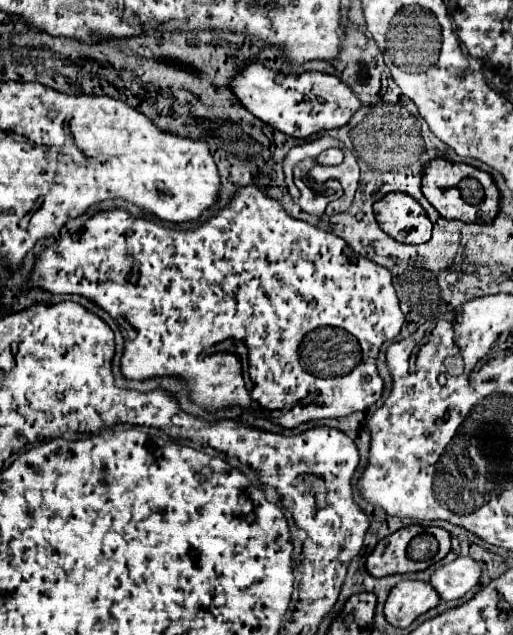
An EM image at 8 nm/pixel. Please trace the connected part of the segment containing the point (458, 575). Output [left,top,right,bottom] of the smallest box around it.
[430,558,480,600]

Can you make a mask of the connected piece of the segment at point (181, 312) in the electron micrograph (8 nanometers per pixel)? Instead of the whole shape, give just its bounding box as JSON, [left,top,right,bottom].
[20,184,404,428]

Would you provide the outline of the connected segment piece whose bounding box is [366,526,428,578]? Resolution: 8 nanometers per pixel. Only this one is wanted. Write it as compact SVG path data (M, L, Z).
M408 526L408 528L400 528L398 532L382 538L366 560L368 574L372 574L374 578L382 578L390 574L426 570L428 568L426 562L414 562L406 556L408 542L420 532L424 532L422 526Z

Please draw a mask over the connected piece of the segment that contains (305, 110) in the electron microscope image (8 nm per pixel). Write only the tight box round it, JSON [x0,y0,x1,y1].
[230,62,360,138]

